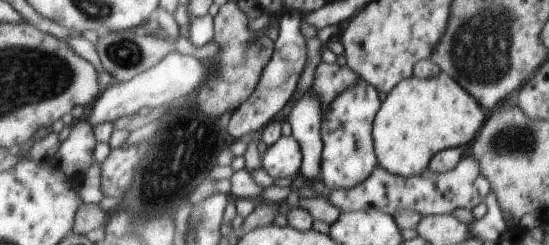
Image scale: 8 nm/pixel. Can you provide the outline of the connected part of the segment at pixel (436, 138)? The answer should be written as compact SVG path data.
M444 72L428 79L402 79L383 96L373 123L378 165L402 177L422 174L435 154L453 147L466 149L474 141L487 113L469 92Z

